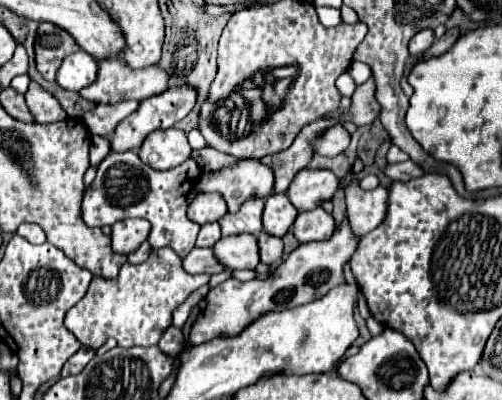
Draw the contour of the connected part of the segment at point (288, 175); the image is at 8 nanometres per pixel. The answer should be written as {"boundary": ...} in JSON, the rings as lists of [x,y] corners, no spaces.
{"boundary":[[[314,121],[314,123],[308,123],[306,127],[300,129],[300,133],[296,135],[294,143],[282,151],[282,153],[276,153],[276,155],[268,155],[268,157],[262,157],[260,161],[270,165],[274,175],[276,175],[276,183],[274,183],[274,193],[284,193],[288,189],[288,185],[292,183],[294,175],[304,169],[308,165],[308,161],[312,159],[312,149],[310,149],[310,141],[324,129],[324,127],[330,127],[334,125],[334,121]]]}

